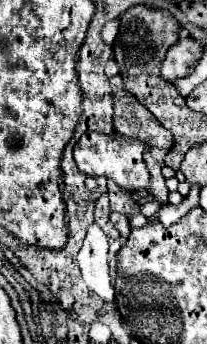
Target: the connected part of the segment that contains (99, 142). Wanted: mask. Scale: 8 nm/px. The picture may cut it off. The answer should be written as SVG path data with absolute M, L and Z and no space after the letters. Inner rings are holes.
M84 133L74 145L74 161L78 169L90 177L100 175L112 179L124 191L140 191L150 185L150 171L144 161L144 151L148 145L140 139L124 137L124 135L102 135L102 133Z

